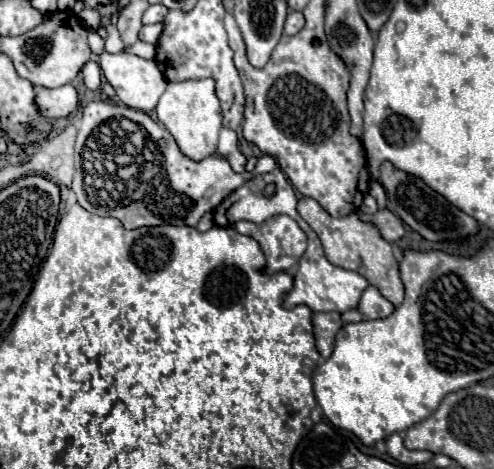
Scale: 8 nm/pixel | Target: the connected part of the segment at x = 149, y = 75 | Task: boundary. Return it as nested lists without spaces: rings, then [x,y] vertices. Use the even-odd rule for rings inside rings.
[[[102,53],[100,55],[100,69],[106,77],[106,81],[114,87],[116,97],[132,107],[132,109],[140,109],[144,113],[150,113],[156,107],[156,101],[160,99],[160,93],[164,93],[166,89],[166,81],[164,75],[160,73],[160,69],[156,67],[154,59],[142,59],[130,53],[118,53],[118,55],[110,55],[110,53]]]

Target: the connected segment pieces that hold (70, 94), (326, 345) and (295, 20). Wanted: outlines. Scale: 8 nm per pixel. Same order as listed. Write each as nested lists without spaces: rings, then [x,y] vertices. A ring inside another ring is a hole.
[[[70,83],[56,87],[56,89],[36,87],[34,93],[36,93],[34,103],[38,107],[38,113],[50,121],[68,117],[78,107],[78,93],[76,93],[74,85],[70,85]]]
[[[314,313],[312,315],[312,327],[314,327],[314,339],[316,349],[322,355],[322,359],[328,359],[332,353],[332,341],[336,337],[336,329],[340,329],[342,319],[338,313]]]
[[[290,11],[284,23],[284,33],[286,35],[296,35],[304,27],[304,15],[298,11]]]

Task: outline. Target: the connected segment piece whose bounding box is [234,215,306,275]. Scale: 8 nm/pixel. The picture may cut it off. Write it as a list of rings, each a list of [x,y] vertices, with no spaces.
[[[288,215],[268,217],[260,225],[250,221],[238,221],[234,229],[258,241],[266,257],[266,267],[262,269],[262,273],[274,275],[280,271],[288,271],[290,267],[296,265],[296,261],[304,253],[304,245],[306,245],[304,231]]]

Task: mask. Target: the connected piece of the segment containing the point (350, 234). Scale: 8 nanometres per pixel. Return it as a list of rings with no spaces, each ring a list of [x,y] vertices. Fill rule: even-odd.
[[[300,197],[298,199],[298,213],[314,229],[314,233],[322,241],[326,259],[332,265],[338,265],[342,269],[350,269],[350,271],[360,273],[392,305],[400,305],[400,301],[404,299],[404,285],[402,285],[400,275],[398,275],[398,259],[394,257],[394,253],[390,249],[390,243],[386,243],[380,237],[376,227],[372,227],[368,223],[362,223],[356,213],[334,219],[322,209],[322,205],[316,199],[310,199],[310,197]]]

